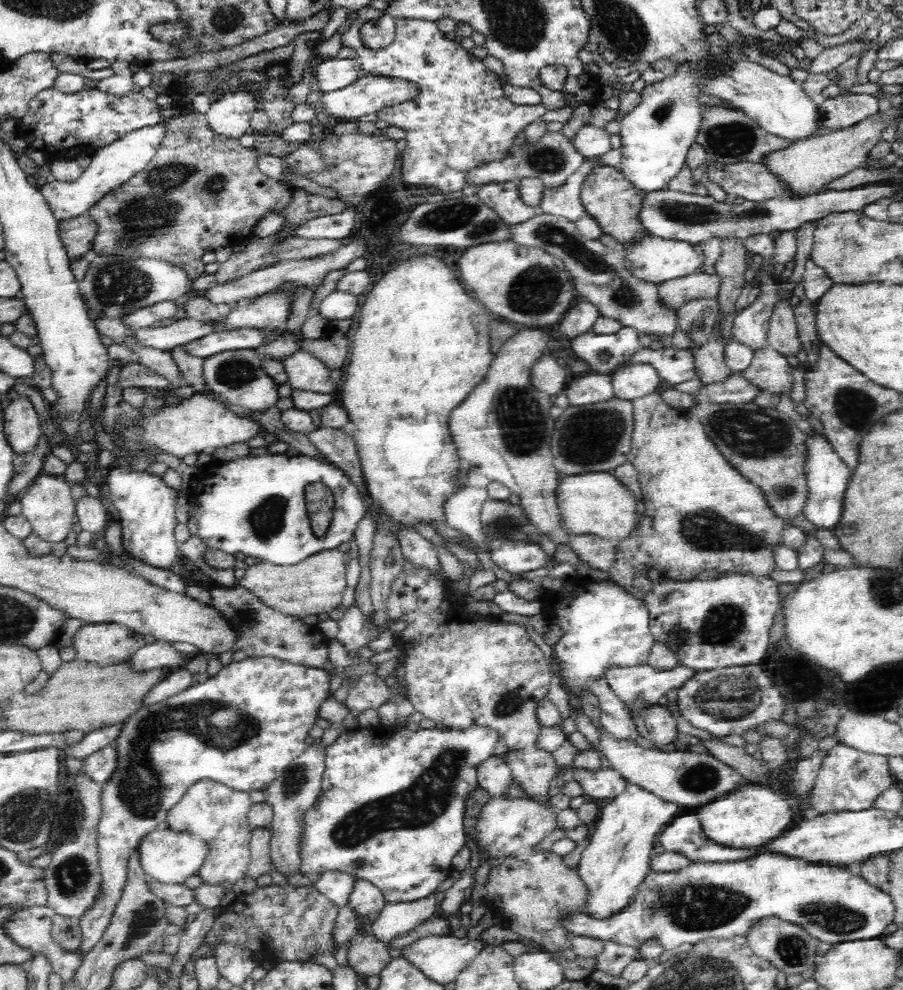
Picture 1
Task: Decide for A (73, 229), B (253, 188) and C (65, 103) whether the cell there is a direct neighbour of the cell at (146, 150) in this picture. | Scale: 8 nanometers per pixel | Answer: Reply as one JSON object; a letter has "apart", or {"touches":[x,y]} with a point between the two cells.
{"A":{"touches":[73,217]},"B":{"touches":[132,175]},"C":{"touches":[123,137]}}

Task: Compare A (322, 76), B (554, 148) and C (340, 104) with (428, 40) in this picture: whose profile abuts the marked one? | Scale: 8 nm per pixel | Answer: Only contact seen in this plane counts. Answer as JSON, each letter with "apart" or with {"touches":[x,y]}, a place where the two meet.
{"A":{"touches":[358,60]},"B":{"touches":[484,164]},"C":{"touches":[400,79]}}

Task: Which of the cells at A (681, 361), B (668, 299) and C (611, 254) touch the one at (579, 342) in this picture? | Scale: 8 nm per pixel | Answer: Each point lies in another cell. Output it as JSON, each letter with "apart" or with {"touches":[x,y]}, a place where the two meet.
{"A":{"touches":[633,354]},"B":"apart","C":{"touches":[632,329]}}

